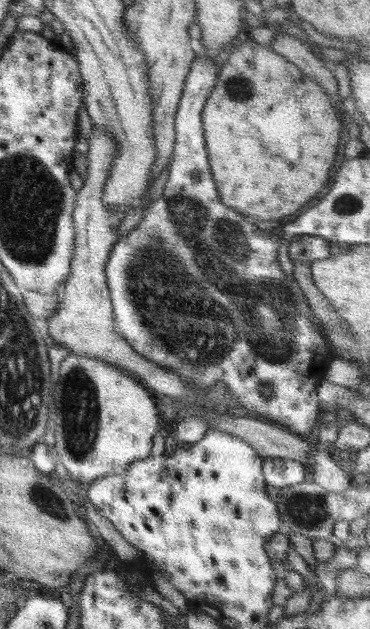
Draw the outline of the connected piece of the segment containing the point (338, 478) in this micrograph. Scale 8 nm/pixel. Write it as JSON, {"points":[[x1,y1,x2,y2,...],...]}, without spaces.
{"points":[[320,444,315,446,315,452,307,463,314,469,314,482,323,486,328,492,338,494,351,488,352,479,333,460,325,446]]}

